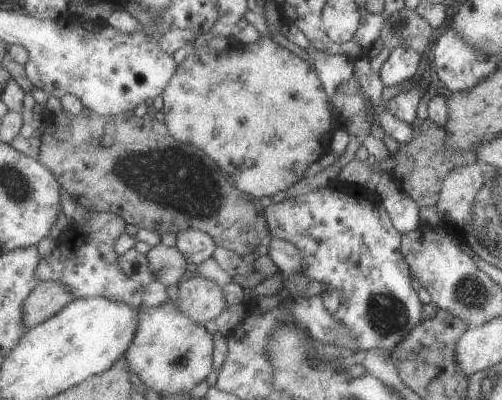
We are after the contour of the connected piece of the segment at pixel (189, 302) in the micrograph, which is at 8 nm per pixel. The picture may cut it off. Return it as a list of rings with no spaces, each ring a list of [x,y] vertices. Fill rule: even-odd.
[[[198,274],[179,287],[181,289],[179,307],[195,323],[205,325],[212,319],[216,320],[230,307],[224,286],[203,275]]]

